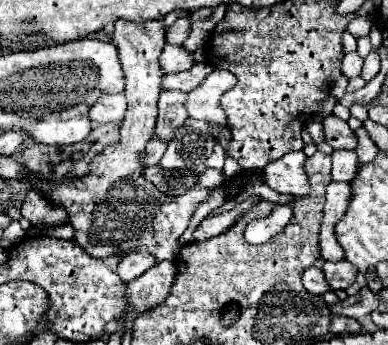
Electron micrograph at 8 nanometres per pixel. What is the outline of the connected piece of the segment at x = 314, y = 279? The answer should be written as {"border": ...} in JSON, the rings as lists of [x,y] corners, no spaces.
{"border":[[[312,266],[312,268],[308,268],[308,270],[304,272],[302,284],[304,284],[304,288],[306,288],[308,292],[312,292],[312,294],[324,294],[324,292],[330,290],[328,282],[324,280],[322,270],[316,268],[316,266]]]}

